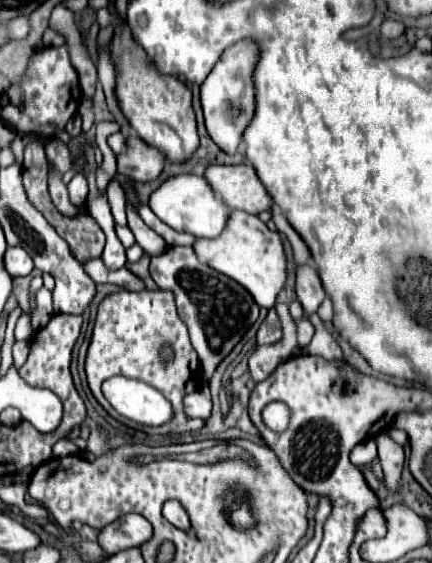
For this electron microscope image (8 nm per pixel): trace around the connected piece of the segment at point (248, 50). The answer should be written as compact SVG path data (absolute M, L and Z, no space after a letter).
M241 40L227 48L207 80L201 84L201 106L205 114L205 126L213 142L227 154L235 154L241 142L241 134L253 118L255 92L251 72L257 62L257 46L251 40Z

